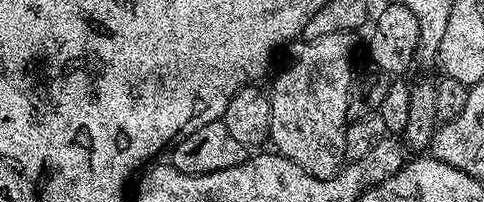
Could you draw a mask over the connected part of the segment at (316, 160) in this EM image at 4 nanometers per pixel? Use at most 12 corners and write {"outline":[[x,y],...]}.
{"outline":[[350,31],[296,41],[267,92],[270,143],[345,166]]}

